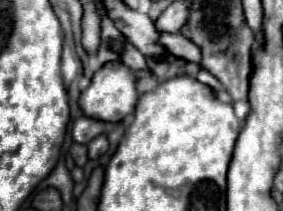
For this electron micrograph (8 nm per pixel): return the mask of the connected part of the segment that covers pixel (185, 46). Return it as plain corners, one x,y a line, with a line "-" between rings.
163,32
159,36
159,44
165,46
171,54
185,58
187,62
201,62
201,48
197,44
193,44
189,38
185,38
183,34
167,34

